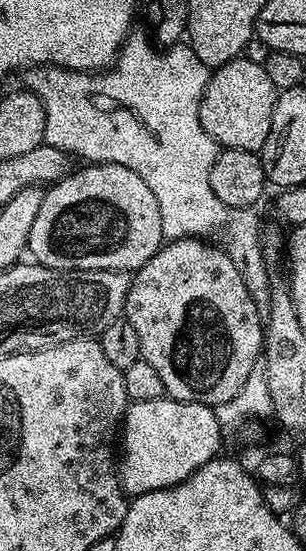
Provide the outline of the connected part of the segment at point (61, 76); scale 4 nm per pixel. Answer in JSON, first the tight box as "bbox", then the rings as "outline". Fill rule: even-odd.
{"bbox":[25,33,273,320],"outline":[[[145,33],[142,34],[129,34],[118,58],[108,70],[83,72],[48,65],[39,66],[30,72],[34,74],[25,75],[25,85],[39,94],[44,104],[44,143],[76,158],[86,158],[82,160],[90,164],[107,162],[132,168],[132,172],[148,184],[152,196],[156,196],[163,239],[193,238],[202,232],[198,230],[215,234],[217,245],[240,272],[240,278],[256,304],[257,314],[266,320],[270,314],[273,287],[261,246],[262,234],[258,231],[259,211],[224,204],[220,196],[212,192],[210,173],[220,147],[208,132],[204,132],[204,124],[200,124],[200,100],[210,79],[211,67],[205,66],[188,44],[159,48]]]}

